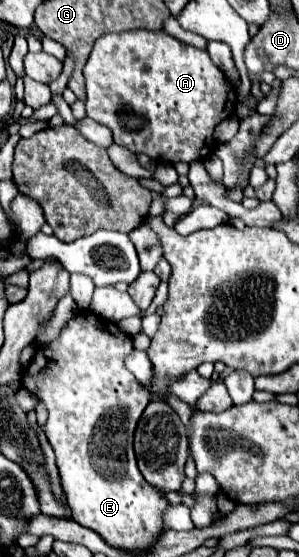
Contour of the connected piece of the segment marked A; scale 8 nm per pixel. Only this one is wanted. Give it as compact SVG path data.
M163 30L103 34L89 54L83 76L87 86L87 116L107 126L113 132L115 144L125 146L133 154L143 152L157 162L177 164L207 160L219 146L213 140L215 128L219 122L233 116L237 106L237 92L227 82L223 72L213 66L209 54L165 34Z

